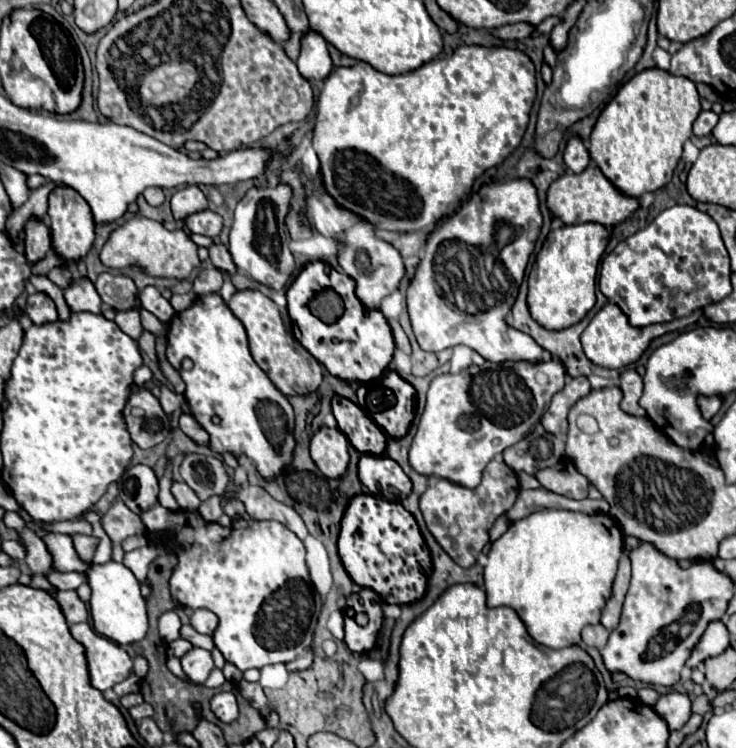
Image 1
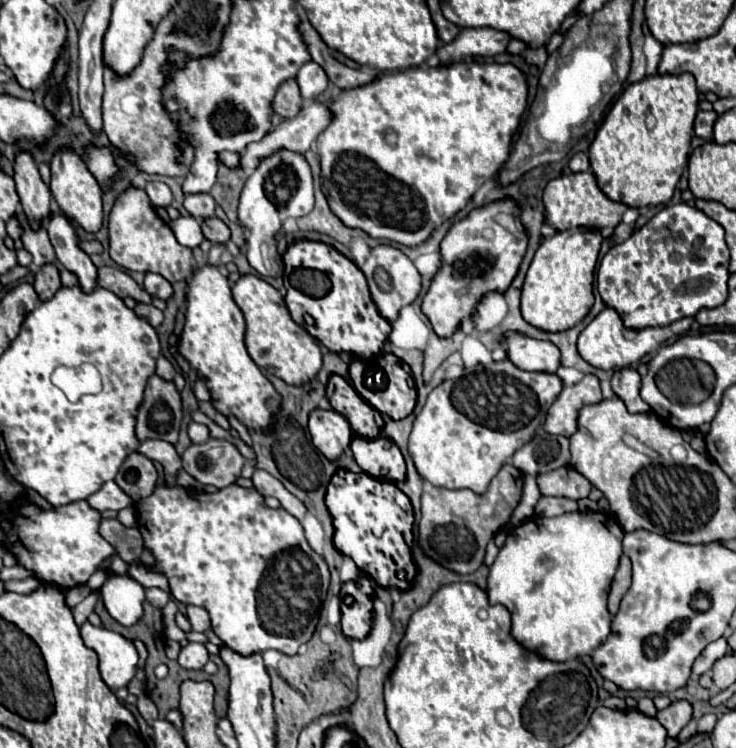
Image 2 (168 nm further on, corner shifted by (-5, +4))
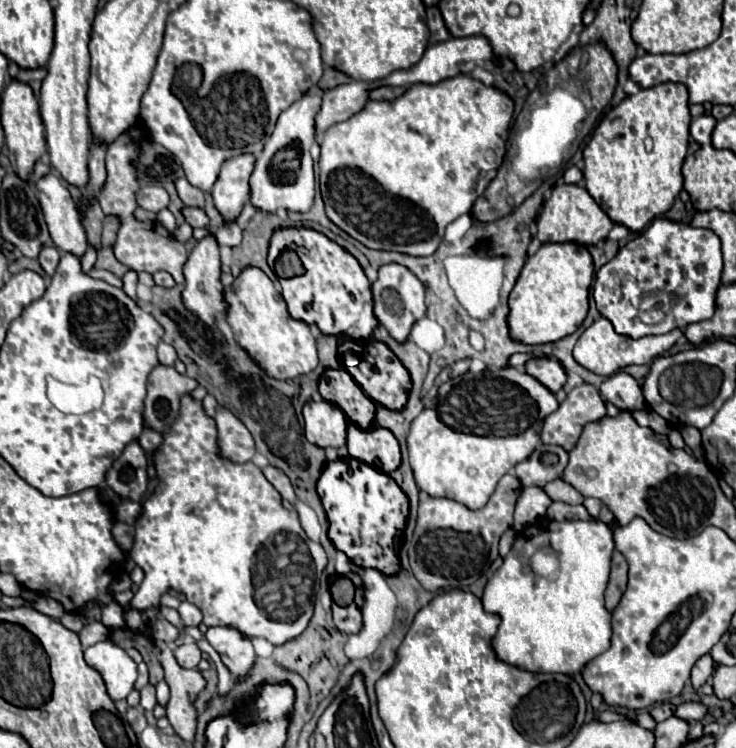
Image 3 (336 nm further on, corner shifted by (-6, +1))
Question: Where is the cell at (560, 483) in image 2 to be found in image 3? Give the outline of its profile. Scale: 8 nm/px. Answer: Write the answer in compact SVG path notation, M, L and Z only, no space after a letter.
M561 478L549 482L545 488L543 488L553 500L559 500L559 502L565 502L565 504L583 504L583 496L581 492L577 492L573 486L565 484Z

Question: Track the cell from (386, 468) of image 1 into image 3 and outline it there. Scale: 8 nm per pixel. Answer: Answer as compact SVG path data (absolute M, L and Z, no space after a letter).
M349 424L347 428L347 448L349 456L357 458L385 474L393 472L401 464L399 442L387 428L357 428L357 424Z

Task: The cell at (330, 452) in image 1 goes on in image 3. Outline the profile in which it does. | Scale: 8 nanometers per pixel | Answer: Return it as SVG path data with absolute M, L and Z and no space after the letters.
M307 402L303 406L305 438L321 448L341 448L347 442L347 416L331 402Z

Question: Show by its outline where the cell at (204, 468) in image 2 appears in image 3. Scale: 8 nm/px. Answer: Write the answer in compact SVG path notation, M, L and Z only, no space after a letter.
M219 406L215 412L215 422L219 430L219 448L221 456L243 464L249 462L255 454L255 444L253 436L247 430L247 426L227 408Z

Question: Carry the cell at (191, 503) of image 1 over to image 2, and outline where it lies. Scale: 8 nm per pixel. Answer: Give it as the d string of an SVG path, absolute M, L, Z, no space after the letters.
M142 441L138 453L146 455L152 461L160 461L166 475L166 485L176 485L176 477L180 471L180 457L176 449L166 441Z

